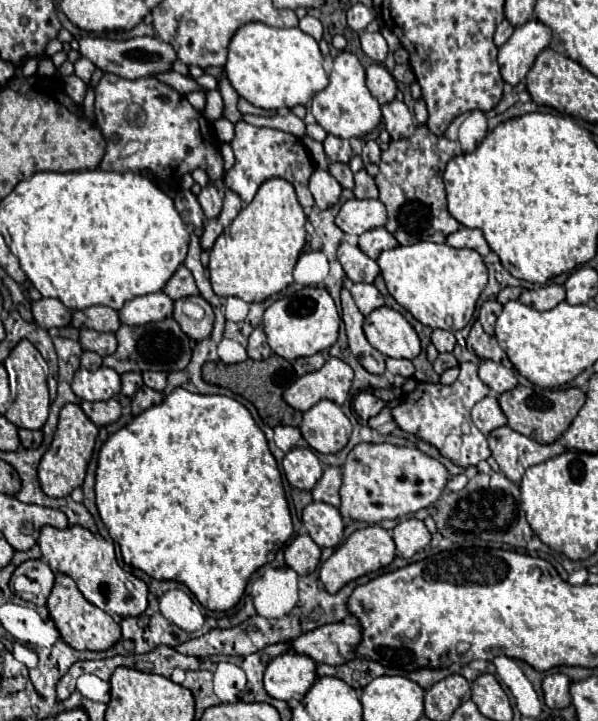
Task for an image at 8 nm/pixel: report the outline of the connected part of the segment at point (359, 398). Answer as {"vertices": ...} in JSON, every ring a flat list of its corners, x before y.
{"vertices":[[361,392,361,394,357,394,355,400,353,400,353,406,355,406,357,414,359,414,363,420,369,420,371,416,379,414,379,410,383,408,383,404,385,404,383,400,375,398,375,396,369,394,369,392]]}

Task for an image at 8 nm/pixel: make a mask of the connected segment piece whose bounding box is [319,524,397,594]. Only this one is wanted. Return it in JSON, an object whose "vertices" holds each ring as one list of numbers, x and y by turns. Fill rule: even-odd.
{"vertices":[[367,526,367,528,361,528,357,532,353,532,335,552,329,560,325,560,319,568,319,578,321,582,325,584,325,590,329,594,335,594,339,592,347,582,359,578,359,576,365,576,369,572,375,572,383,566,389,566,393,560,395,560,395,542,391,538,391,534,387,530,383,530,381,526]]}

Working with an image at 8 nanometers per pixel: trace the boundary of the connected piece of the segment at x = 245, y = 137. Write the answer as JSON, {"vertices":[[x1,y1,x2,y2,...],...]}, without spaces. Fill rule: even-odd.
{"vertices":[[239,120,235,124,235,138,231,140,231,148,235,154,235,164,233,168,227,172,225,176,225,184,229,190,235,190,235,194,239,194,239,198,249,204,257,192,257,188,269,180,269,178,283,178,287,182,291,182,297,190,297,198,299,204,303,208,313,208,313,196,307,188,307,182,315,170,315,164,307,152,307,148,303,146,303,142,289,134,289,132,281,132,281,130,273,130,273,128,257,128,251,126,243,120]]}

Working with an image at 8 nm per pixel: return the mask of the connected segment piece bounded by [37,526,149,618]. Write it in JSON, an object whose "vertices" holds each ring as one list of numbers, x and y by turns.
{"vertices":[[45,526,41,530,37,544,41,548,43,560,51,566,51,570,71,576,77,582,77,588,81,590,81,594,97,608,105,610,111,616,121,616,121,618,139,616,141,612,145,612,147,594,149,594,147,584,135,578,131,572,125,572,117,564,111,542,97,538,95,534,91,534,81,526,71,526,65,530]]}

